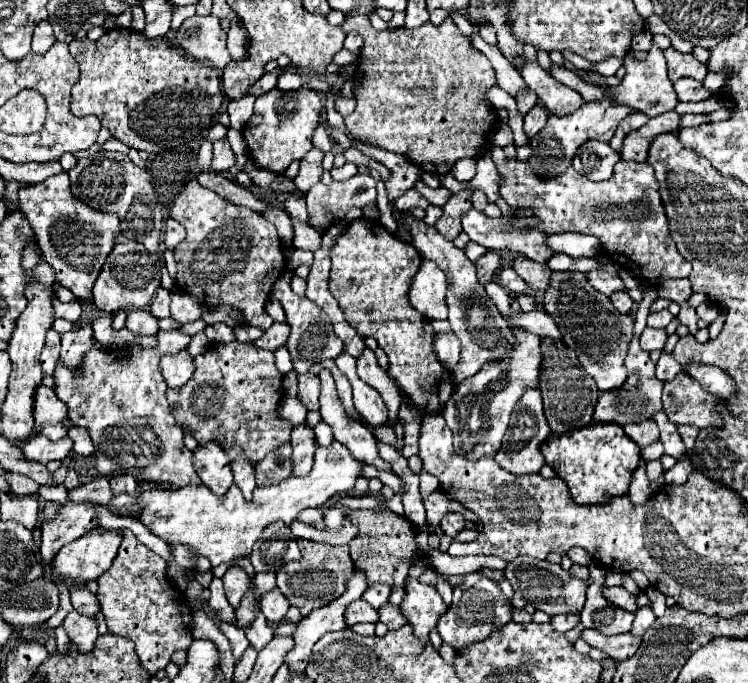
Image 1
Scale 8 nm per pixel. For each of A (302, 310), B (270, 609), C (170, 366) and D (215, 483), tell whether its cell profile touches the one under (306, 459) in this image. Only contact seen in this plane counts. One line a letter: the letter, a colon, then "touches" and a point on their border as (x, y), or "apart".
A: apart
B: apart
C: apart
D: apart

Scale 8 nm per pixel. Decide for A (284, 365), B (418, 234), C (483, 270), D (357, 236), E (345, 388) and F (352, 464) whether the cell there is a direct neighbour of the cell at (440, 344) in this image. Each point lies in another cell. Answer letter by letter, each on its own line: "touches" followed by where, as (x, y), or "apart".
A: apart
B: touches (459, 348)
C: apart
D: touches (437, 356)
E: apart
F: apart

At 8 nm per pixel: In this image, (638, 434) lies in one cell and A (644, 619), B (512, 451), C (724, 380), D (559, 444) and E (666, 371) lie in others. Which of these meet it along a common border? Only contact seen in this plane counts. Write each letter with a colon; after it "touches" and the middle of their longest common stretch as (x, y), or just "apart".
A: apart
B: apart
C: apart
D: touches (630, 437)
E: apart

